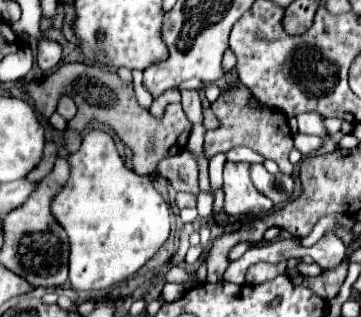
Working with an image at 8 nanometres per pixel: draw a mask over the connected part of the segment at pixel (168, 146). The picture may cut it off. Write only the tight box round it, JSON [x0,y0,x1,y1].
[24,63,190,175]

